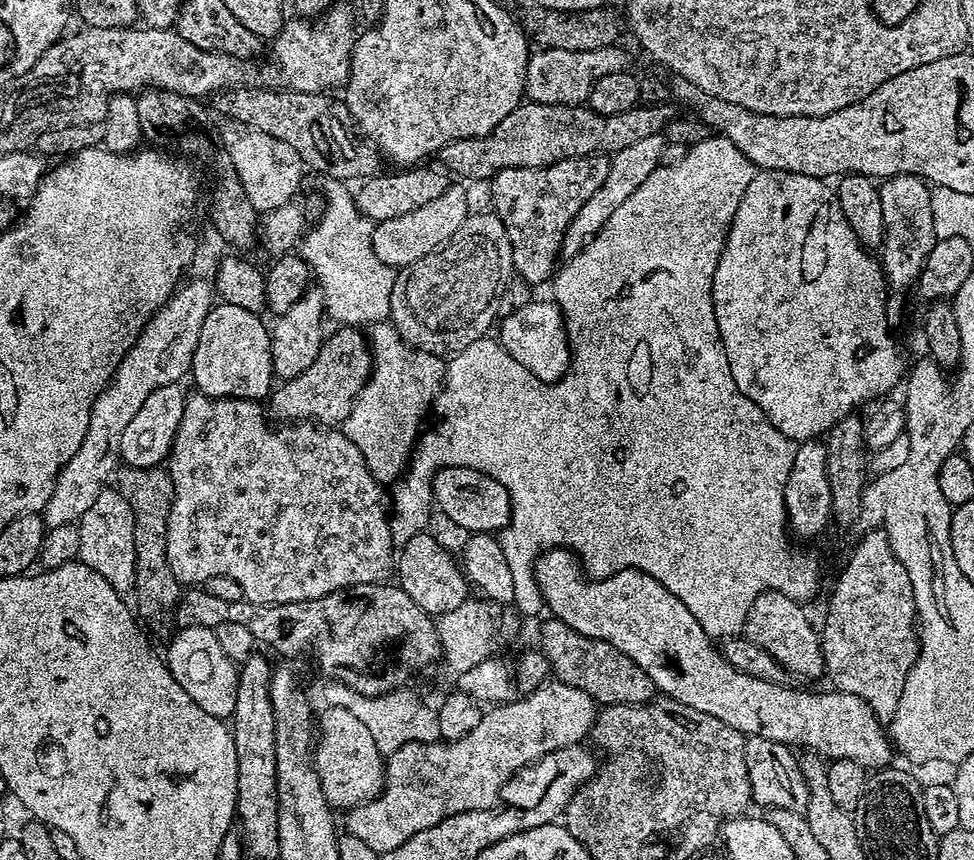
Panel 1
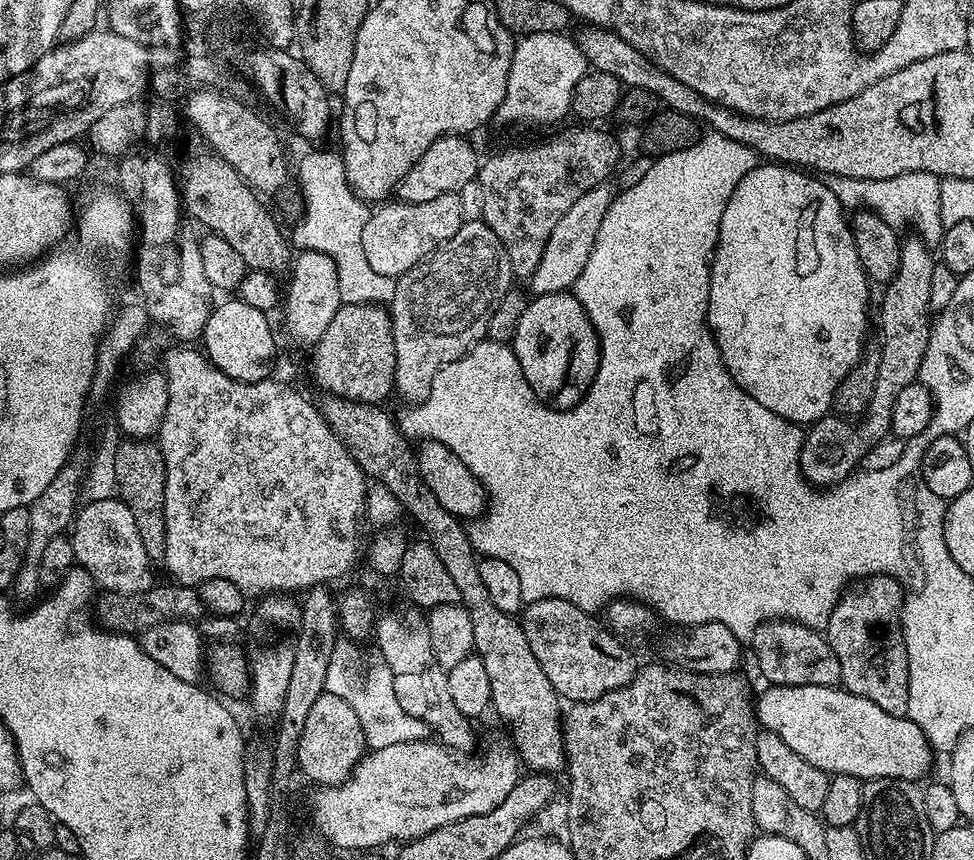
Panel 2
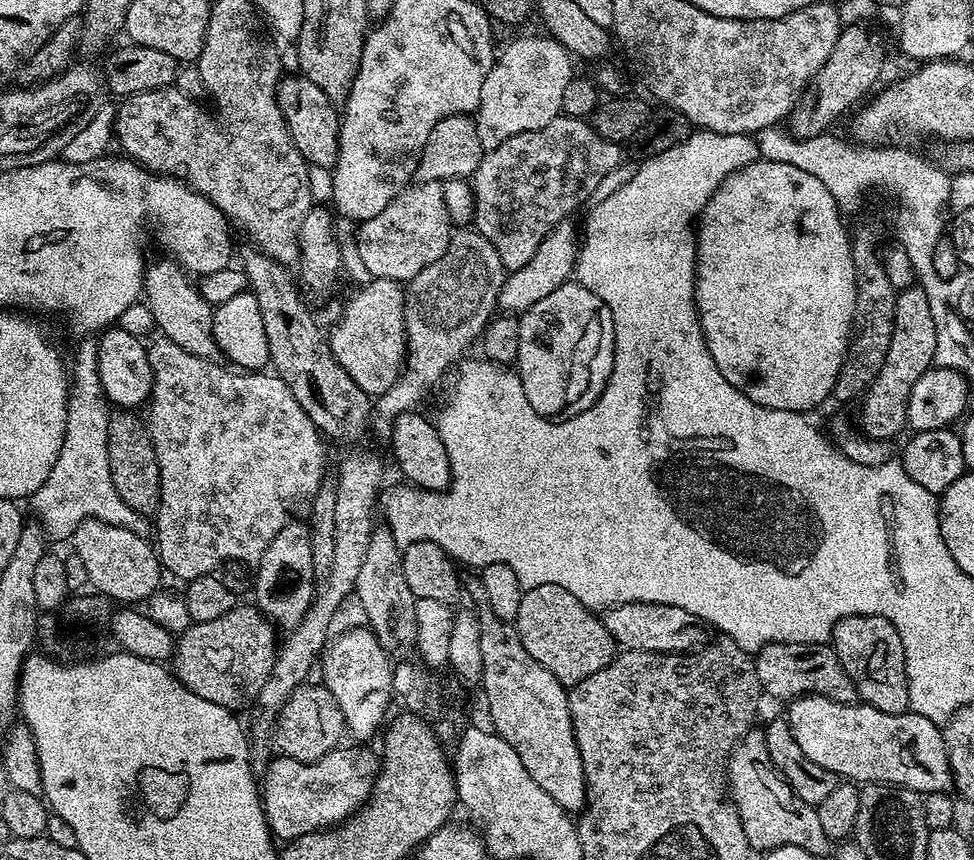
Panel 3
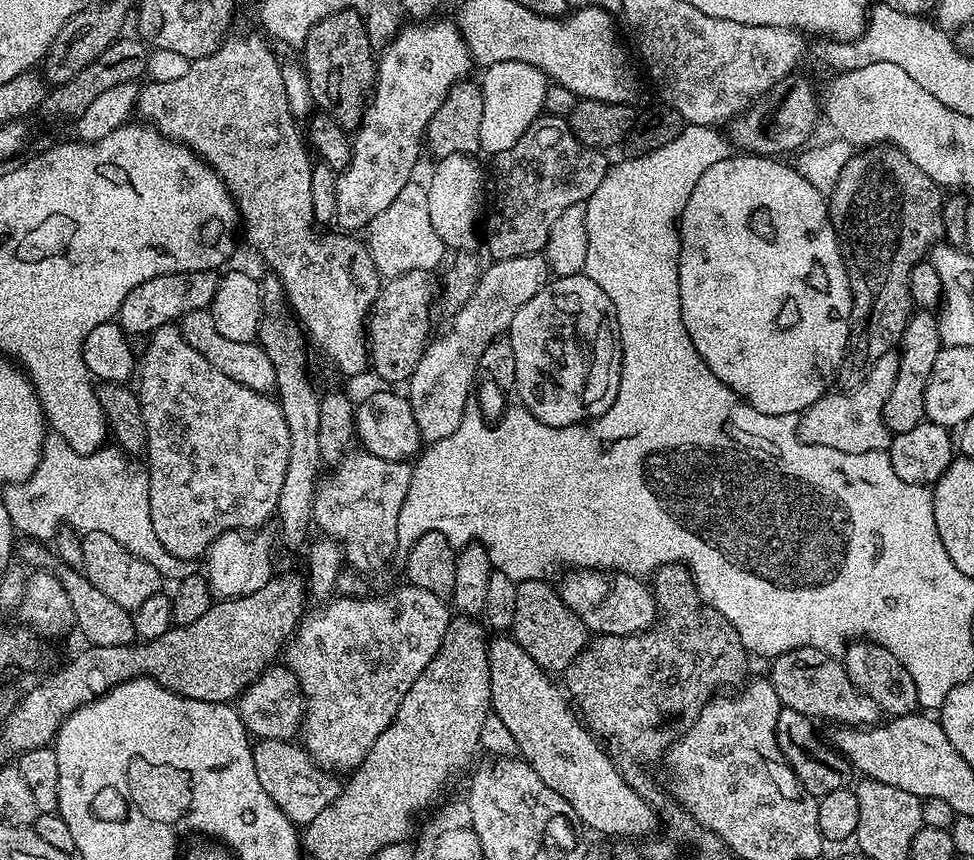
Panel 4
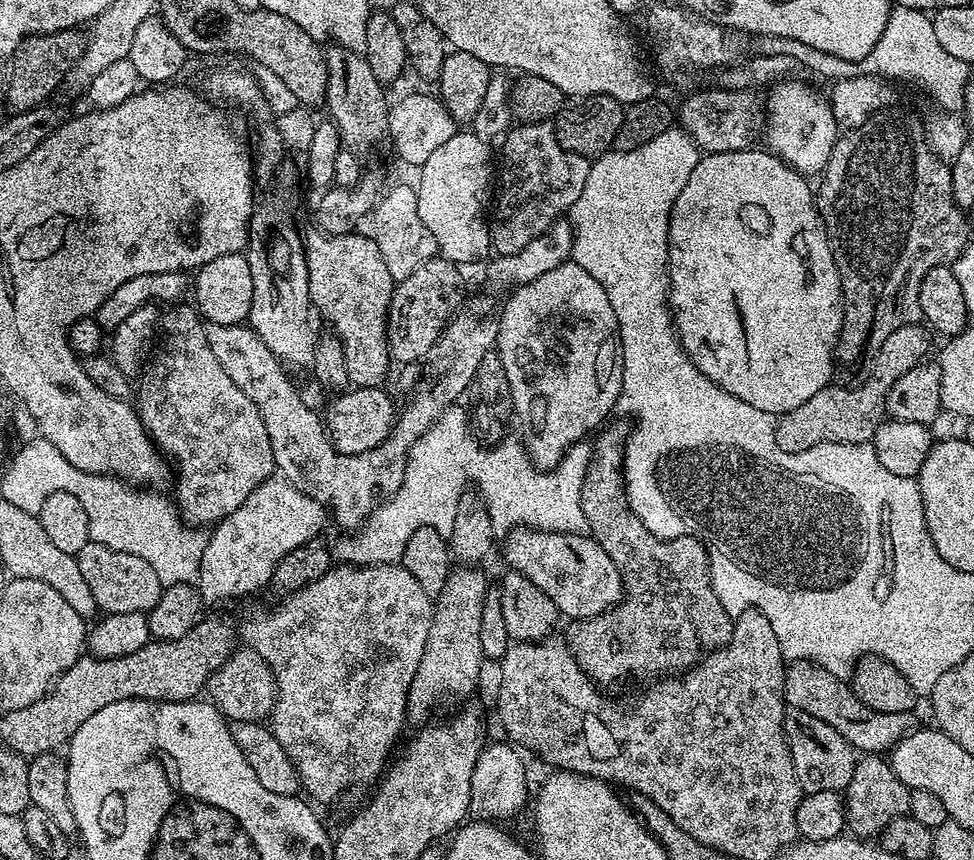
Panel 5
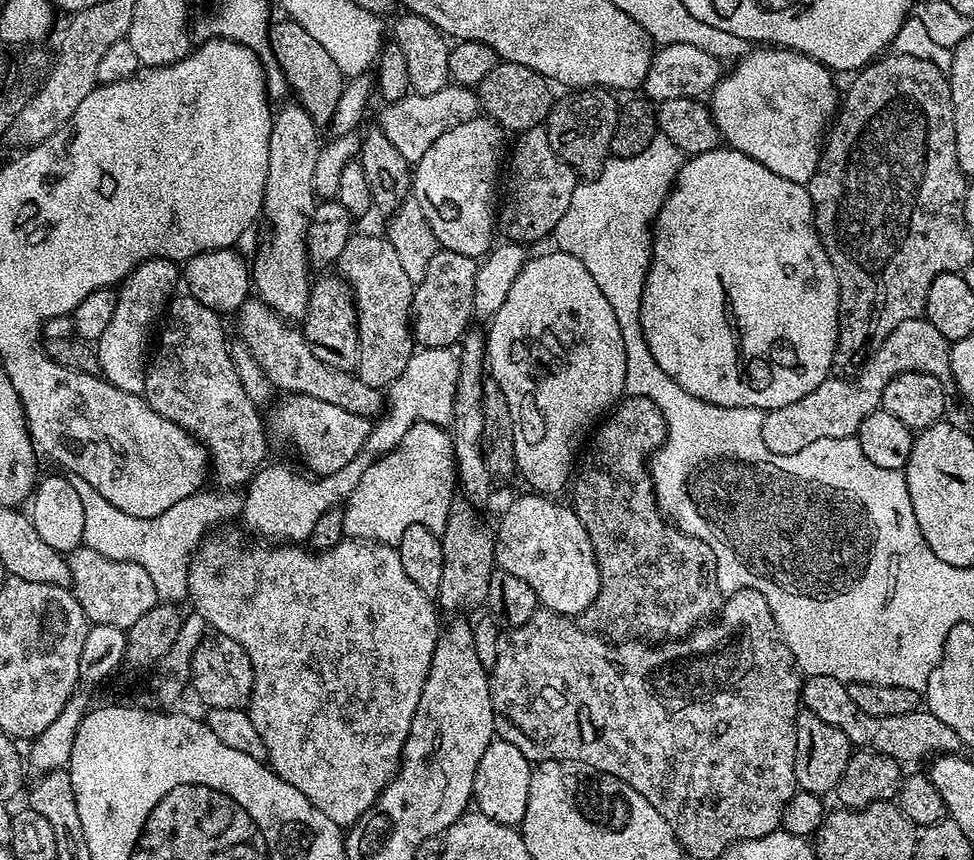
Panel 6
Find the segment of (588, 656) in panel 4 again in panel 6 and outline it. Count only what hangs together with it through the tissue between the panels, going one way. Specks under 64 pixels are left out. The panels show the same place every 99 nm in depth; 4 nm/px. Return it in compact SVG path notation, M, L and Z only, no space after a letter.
M625 395L595 429L591 437L592 445L590 440L588 453L586 448L570 488L571 507L576 509L582 526L586 526L586 534L590 534L590 546L594 546L594 558L598 562L600 575L598 596L575 617L576 625L612 642L680 640L701 624L711 621L722 607L716 559L710 546L681 532L675 523L666 519L656 503L650 457L660 449L665 432L666 422L662 418L662 410L658 410L654 401L645 396Z

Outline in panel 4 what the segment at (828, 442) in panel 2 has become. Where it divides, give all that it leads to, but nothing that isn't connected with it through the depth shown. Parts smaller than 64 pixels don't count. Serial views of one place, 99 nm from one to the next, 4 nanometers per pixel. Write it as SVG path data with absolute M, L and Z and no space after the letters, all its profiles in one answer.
M932 310L913 311L898 345L898 378L894 378L894 387L890 389L890 398L886 398L884 407L884 421L889 433L914 430L914 426L925 423L926 386L930 382L930 370L934 370L934 358L938 358L941 347L937 313Z

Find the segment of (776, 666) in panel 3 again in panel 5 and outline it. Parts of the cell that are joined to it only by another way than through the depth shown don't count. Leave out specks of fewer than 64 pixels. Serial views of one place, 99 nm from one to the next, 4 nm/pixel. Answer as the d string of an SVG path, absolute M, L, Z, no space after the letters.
M794 660L785 667L784 703L819 718L826 722L826 726L834 726L834 730L838 730L838 734L842 734L842 738L846 738L846 742L850 742L850 746L860 754L891 753L896 743L906 738L914 728L912 712L882 714L882 710L870 710L866 702L858 702L849 681L838 679L830 674L830 670L809 660Z

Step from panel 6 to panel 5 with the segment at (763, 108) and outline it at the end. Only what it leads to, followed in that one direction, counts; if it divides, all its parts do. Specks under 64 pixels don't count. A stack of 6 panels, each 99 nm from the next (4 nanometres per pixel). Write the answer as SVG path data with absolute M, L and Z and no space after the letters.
M788 79L781 80L779 83L774 83L771 85L770 91L772 91L772 118L773 121L770 124L770 132L766 134L766 140L768 136L768 144L767 147L771 149L771 151L775 152L780 159L785 160L787 164L794 169L795 172L799 172L803 174L805 177L812 178L812 175L823 173L825 166L830 162L830 154L834 150L834 146L836 145L836 141L838 139L838 125L835 120L834 110L831 109L829 104L829 97L825 95L824 92L815 92L814 89L811 88L810 85L804 84L805 81L803 79Z

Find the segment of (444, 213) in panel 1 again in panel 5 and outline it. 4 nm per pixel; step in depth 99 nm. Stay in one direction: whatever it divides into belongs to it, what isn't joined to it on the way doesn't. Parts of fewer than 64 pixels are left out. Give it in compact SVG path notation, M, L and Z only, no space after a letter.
M411 183L396 184L389 192L387 189L376 201L376 207L370 213L371 220L371 238L378 246L386 267L390 269L393 281L410 278L410 274L414 274L414 270L418 270L422 262L430 262L430 258L438 255L434 234L426 230L426 222L422 222L422 217L418 214L418 198Z

